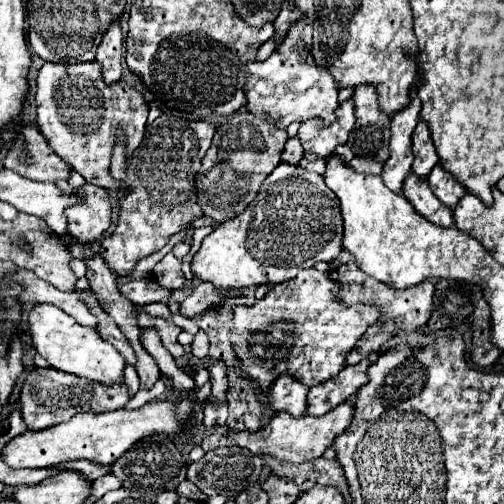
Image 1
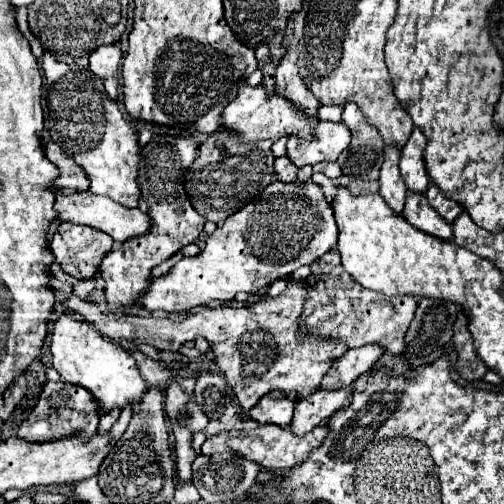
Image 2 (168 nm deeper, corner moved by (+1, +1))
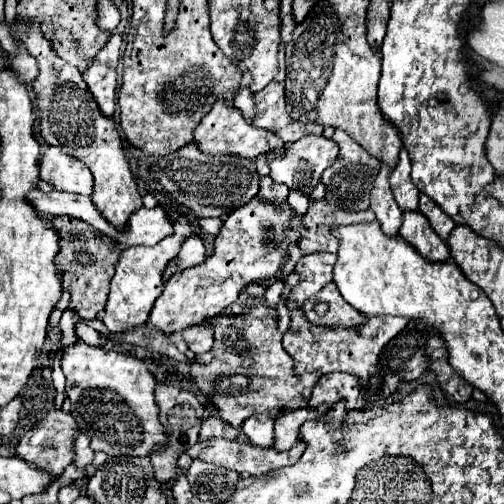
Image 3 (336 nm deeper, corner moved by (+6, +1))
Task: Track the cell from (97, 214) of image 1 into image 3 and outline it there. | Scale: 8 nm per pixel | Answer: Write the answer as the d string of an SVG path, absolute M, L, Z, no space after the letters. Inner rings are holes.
M55 216L53 220L55 220L57 234L59 234L59 254L57 254L55 266L61 272L63 290L69 290L69 294L71 294L69 310L73 310L77 316L81 316L85 320L93 320L105 308L107 294L109 294L109 282L113 278L115 264L117 264L123 248L113 238L101 234L99 230L95 230L93 226L77 220L77 218Z

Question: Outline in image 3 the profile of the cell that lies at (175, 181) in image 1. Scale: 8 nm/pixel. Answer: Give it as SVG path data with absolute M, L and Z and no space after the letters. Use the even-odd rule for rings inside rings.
M177 208L169 210L171 220L173 220L173 234L167 236L165 240L161 240L155 246L131 246L121 254L121 260L115 268L115 276L111 280L111 292L109 292L109 300L105 306L105 312L101 314L101 320L107 328L109 334L119 334L119 332L127 332L135 326L143 326L147 322L147 316L151 312L153 302L157 300L157 296L163 292L163 270L169 264L169 260L179 252L181 242L185 240L185 236L189 236L195 228L193 224L189 224Z

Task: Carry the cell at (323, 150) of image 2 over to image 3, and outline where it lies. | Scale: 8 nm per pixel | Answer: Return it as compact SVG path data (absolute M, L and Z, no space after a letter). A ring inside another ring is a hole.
M305 136L285 146L281 156L267 156L267 162L271 168L269 176L279 184L289 186L289 190L301 190L305 196L311 196L313 188L321 182L323 170L329 168L335 162L335 158L337 158L337 144L333 144L323 136Z

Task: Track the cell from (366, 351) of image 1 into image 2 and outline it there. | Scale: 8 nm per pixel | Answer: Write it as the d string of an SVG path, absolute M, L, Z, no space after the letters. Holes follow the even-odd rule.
M366 344L360 348L350 348L342 358L338 358L332 368L322 378L322 388L342 388L352 384L360 374L368 372L376 360L382 356L380 344Z

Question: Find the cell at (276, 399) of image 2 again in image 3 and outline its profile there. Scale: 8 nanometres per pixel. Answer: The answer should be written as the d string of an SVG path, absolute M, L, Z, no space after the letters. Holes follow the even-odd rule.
M251 416L241 426L243 434L249 438L251 444L259 448L271 448L273 446L273 418L271 416Z

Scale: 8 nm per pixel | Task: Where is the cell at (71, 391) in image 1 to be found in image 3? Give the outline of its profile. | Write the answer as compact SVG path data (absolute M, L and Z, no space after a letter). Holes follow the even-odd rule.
M51 410L45 418L41 418L17 444L17 456L25 460L27 464L41 468L51 476L51 482L55 482L63 470L73 462L75 458L75 438L77 438L77 422L71 414L63 410Z

